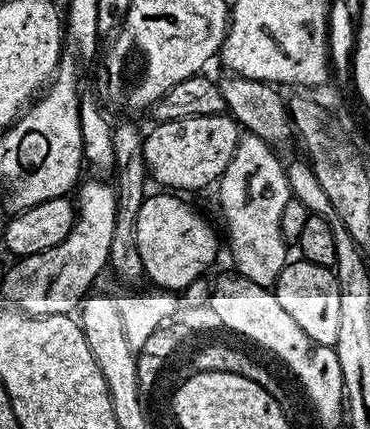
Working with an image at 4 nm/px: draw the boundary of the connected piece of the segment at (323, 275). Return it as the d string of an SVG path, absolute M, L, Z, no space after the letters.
M307 259L286 263L275 285L279 306L299 322L303 334L328 348L334 347L339 338L339 286L330 269L313 264Z

